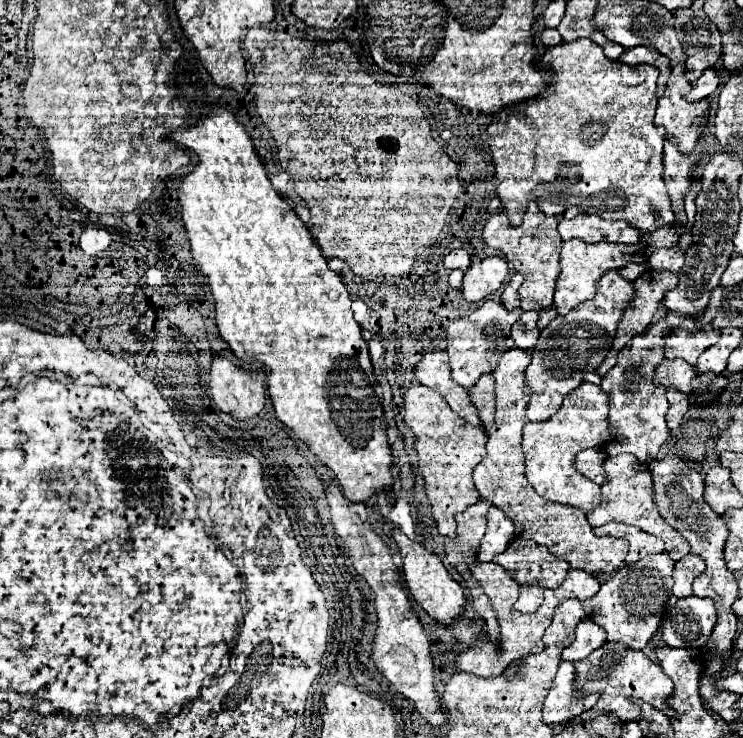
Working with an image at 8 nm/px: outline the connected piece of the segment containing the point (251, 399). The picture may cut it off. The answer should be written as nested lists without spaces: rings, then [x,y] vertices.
[[[217,356],[213,358],[211,366],[211,398],[215,400],[217,408],[225,414],[231,414],[235,420],[251,420],[261,414],[265,408],[265,372],[241,370],[229,358]]]

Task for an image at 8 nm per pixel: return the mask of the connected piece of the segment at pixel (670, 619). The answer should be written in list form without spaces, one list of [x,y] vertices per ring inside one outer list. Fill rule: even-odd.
[[[699,596],[681,598],[677,600],[675,608],[663,616],[663,622],[661,622],[663,640],[667,646],[673,646],[673,648],[705,648],[715,622],[717,622],[717,610],[713,600],[699,598]]]

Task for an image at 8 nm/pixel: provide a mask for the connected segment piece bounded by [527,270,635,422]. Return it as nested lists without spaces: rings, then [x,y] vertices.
[[[609,270],[599,280],[599,292],[593,300],[581,302],[567,316],[555,316],[553,322],[541,332],[531,354],[533,360],[527,368],[527,384],[533,390],[527,408],[527,418],[531,422],[549,420],[561,408],[563,398],[581,384],[583,374],[601,366],[603,358],[611,350],[617,324],[633,298],[633,282],[625,280],[619,270]]]

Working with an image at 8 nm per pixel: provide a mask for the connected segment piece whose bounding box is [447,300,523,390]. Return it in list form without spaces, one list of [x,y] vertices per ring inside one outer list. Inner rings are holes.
[[[485,300],[481,308],[477,308],[471,316],[467,318],[457,318],[449,324],[447,328],[447,354],[449,354],[449,364],[453,372],[453,380],[463,386],[465,390],[471,388],[483,374],[493,372],[497,366],[497,360],[501,358],[501,352],[511,350],[515,342],[511,340],[509,332],[511,326],[521,318],[521,310],[505,310],[501,302],[495,300]]]

